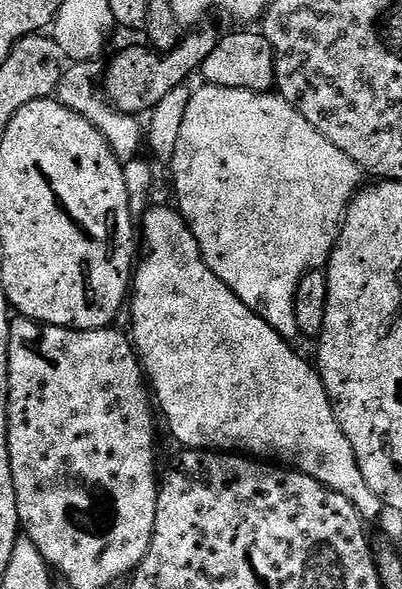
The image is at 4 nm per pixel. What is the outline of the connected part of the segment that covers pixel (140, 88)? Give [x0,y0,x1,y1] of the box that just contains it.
[103,27,219,117]

